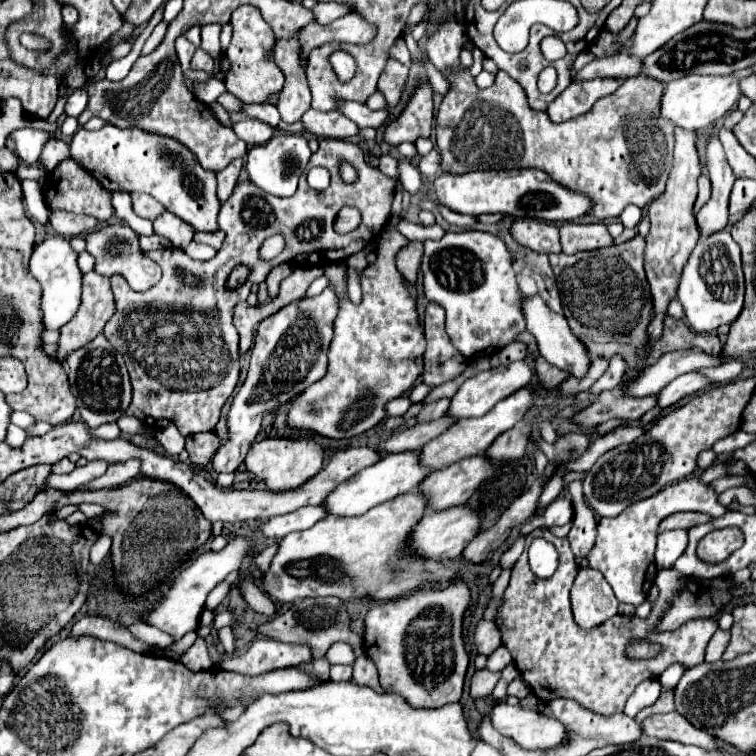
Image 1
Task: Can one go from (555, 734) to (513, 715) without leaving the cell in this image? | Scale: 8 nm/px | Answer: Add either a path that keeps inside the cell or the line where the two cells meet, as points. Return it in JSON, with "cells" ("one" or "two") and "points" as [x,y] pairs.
{"cells":"one","points":[[534,725]]}

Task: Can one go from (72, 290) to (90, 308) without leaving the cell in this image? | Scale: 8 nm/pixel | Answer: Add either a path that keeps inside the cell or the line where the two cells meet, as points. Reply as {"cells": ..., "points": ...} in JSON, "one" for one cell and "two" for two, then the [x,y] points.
{"cells":"two","points":[[59,330],[72,320],[82,303],[83,275]]}

